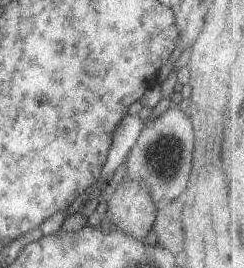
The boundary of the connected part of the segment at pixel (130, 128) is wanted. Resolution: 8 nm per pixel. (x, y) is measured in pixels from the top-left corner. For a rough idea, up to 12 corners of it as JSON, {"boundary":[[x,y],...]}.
{"boundary":[[126,115],[113,131],[101,182],[111,180],[139,138],[144,121]]}

